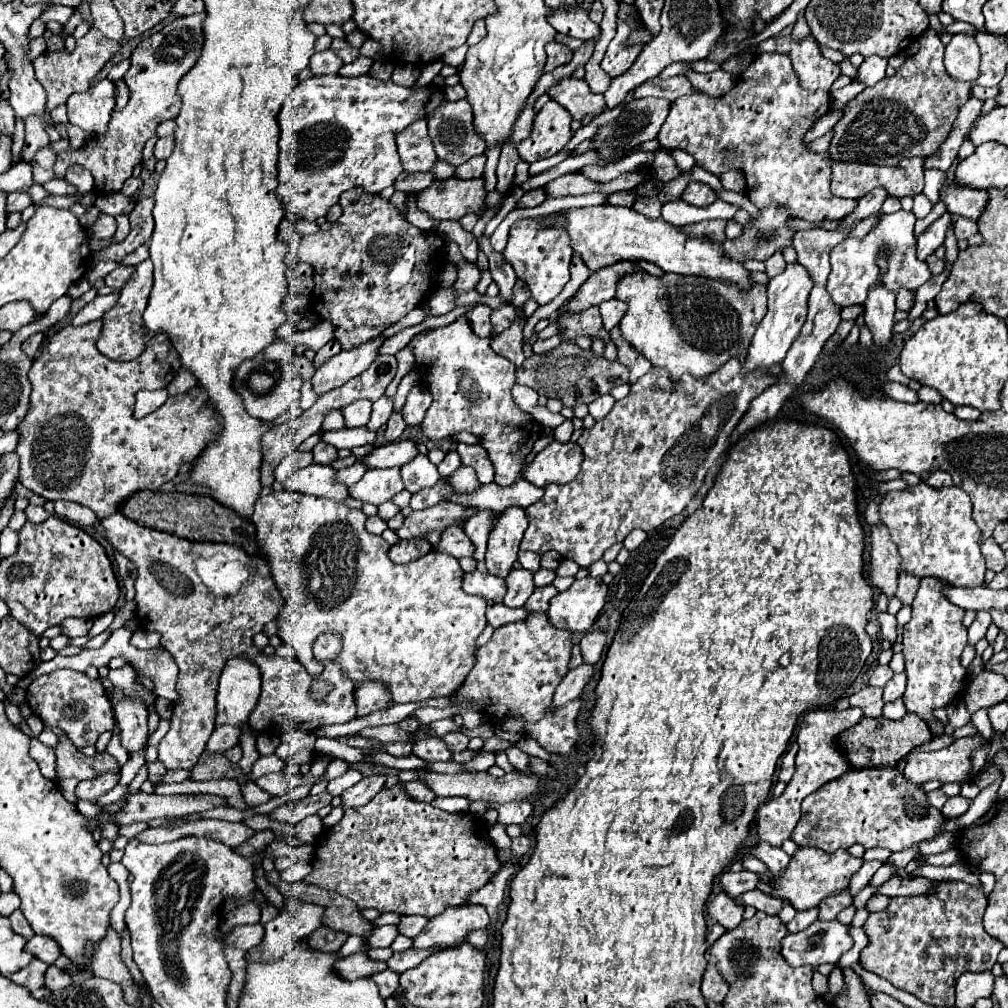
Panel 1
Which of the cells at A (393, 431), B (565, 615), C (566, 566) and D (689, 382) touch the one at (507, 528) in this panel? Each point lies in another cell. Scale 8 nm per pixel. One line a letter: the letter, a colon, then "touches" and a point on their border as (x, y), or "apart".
A: apart
B: apart
C: apart
D: touches (526, 528)

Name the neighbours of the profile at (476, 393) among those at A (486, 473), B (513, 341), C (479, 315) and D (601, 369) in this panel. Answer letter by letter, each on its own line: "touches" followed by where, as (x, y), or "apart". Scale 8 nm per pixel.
A: touches (489, 459)
B: touches (500, 355)
C: touches (472, 329)
D: touches (514, 376)

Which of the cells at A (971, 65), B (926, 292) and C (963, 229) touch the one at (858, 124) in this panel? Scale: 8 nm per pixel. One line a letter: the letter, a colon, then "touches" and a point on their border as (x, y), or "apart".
A: touches (948, 73)
B: apart
C: apart

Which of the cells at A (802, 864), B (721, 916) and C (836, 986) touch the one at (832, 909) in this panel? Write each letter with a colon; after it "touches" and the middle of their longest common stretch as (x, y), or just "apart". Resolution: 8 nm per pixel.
A: touches (831, 894)
B: apart
C: apart

